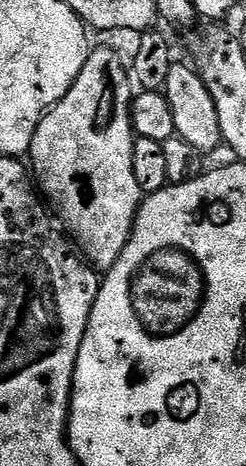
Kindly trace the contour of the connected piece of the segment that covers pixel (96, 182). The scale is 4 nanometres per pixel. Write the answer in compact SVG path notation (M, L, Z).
M107 47L94 48L80 70L75 85L41 119L32 138L29 161L42 196L48 201L52 212L57 213L56 218L65 225L64 230L78 252L101 273L111 270L119 253L123 253L143 198L132 168L134 98L135 89L126 62L124 65L122 59Z

